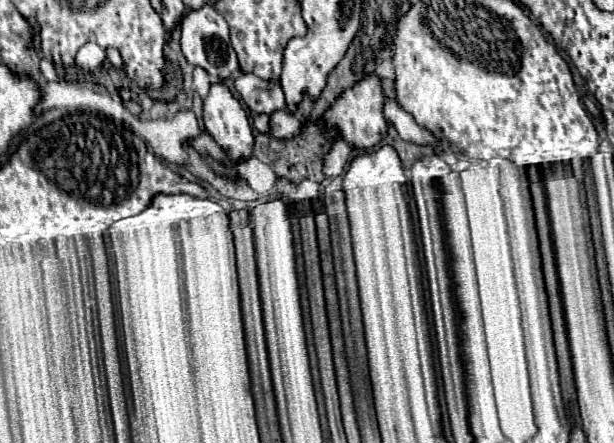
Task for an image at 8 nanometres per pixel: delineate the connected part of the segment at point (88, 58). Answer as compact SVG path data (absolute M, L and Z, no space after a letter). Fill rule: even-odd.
M86 43L78 53L76 53L76 67L84 73L92 73L100 69L106 61L106 49L100 47L98 43Z

